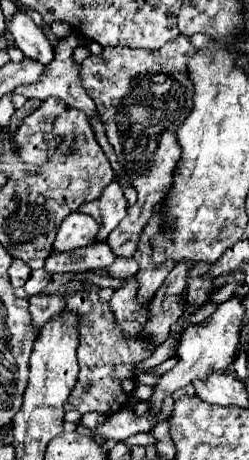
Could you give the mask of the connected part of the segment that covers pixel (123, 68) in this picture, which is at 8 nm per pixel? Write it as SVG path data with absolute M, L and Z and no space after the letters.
M178 36L160 50L104 48L98 56L82 62L82 86L94 100L102 116L108 142L112 144L118 164L134 184L138 200L128 208L126 218L108 236L108 244L120 258L132 258L142 228L152 218L152 210L164 198L164 188L172 182L172 172L180 160L180 144L176 140L178 126L192 110L192 82L188 80L186 62L196 54L188 36Z

